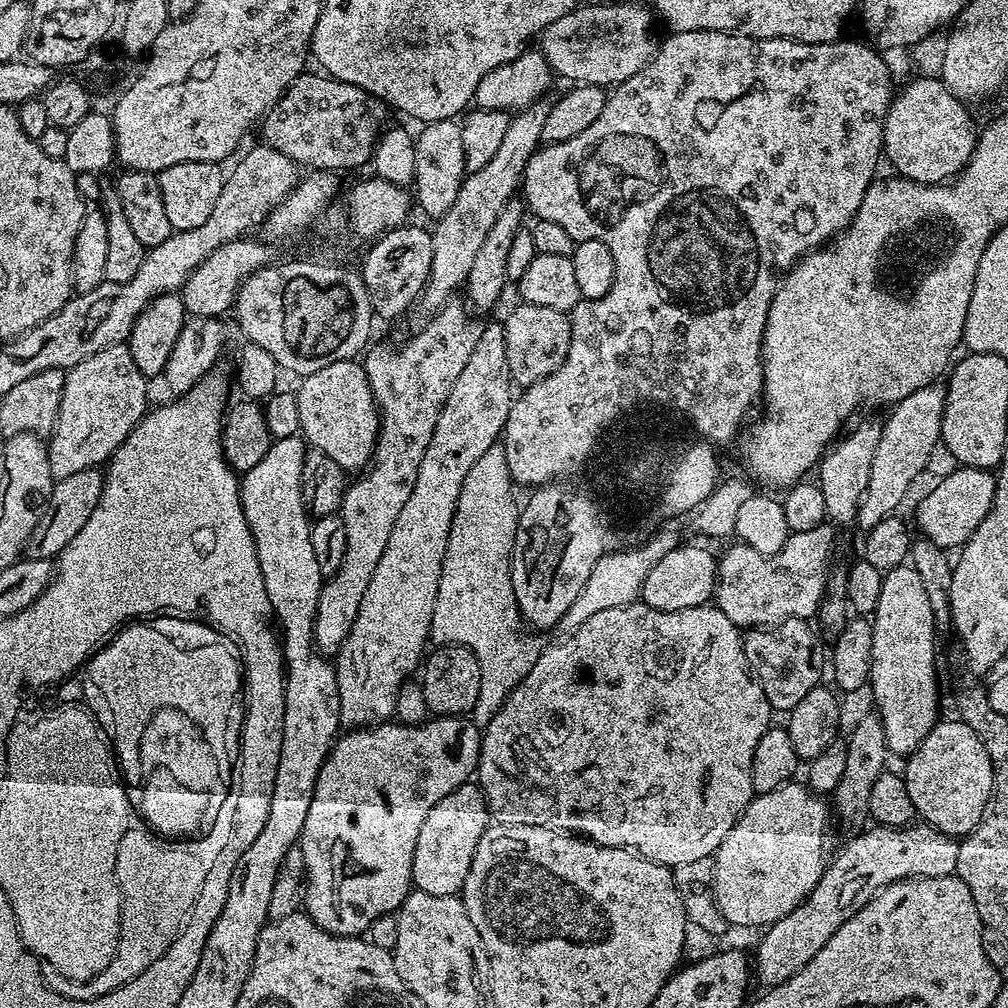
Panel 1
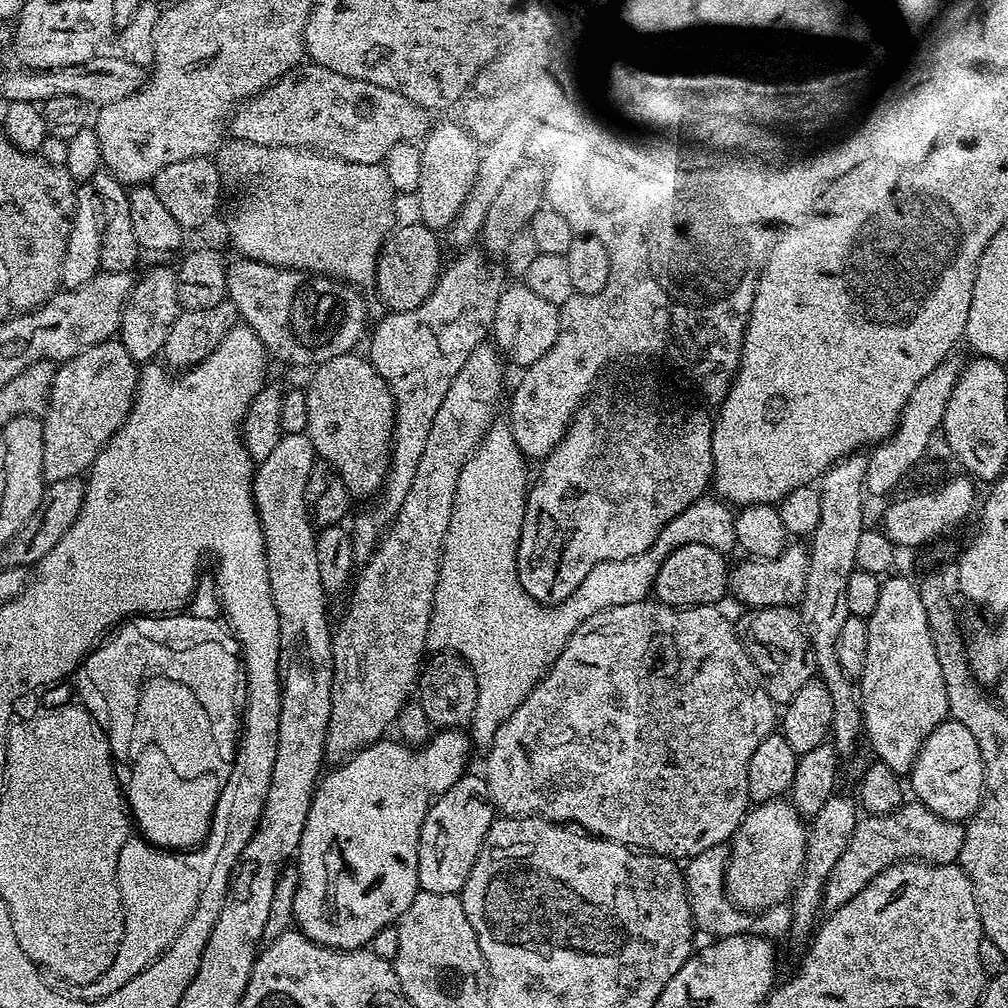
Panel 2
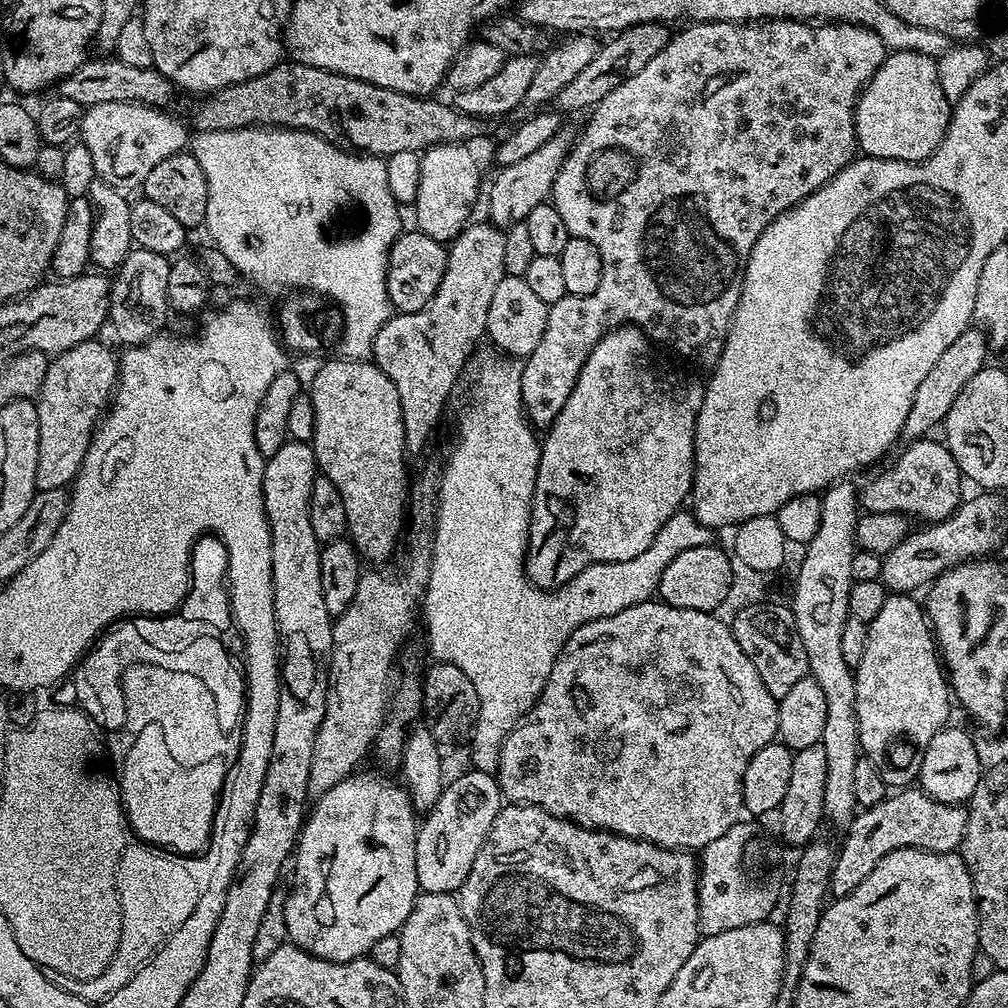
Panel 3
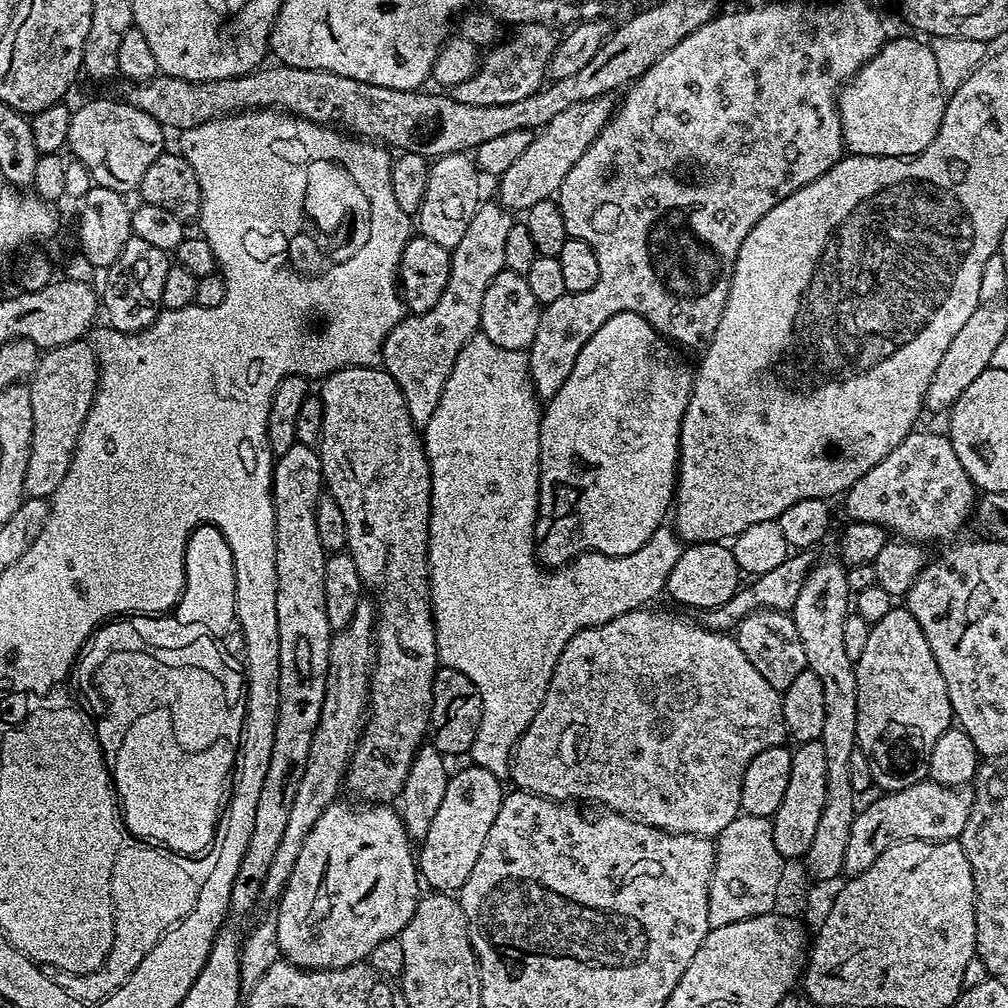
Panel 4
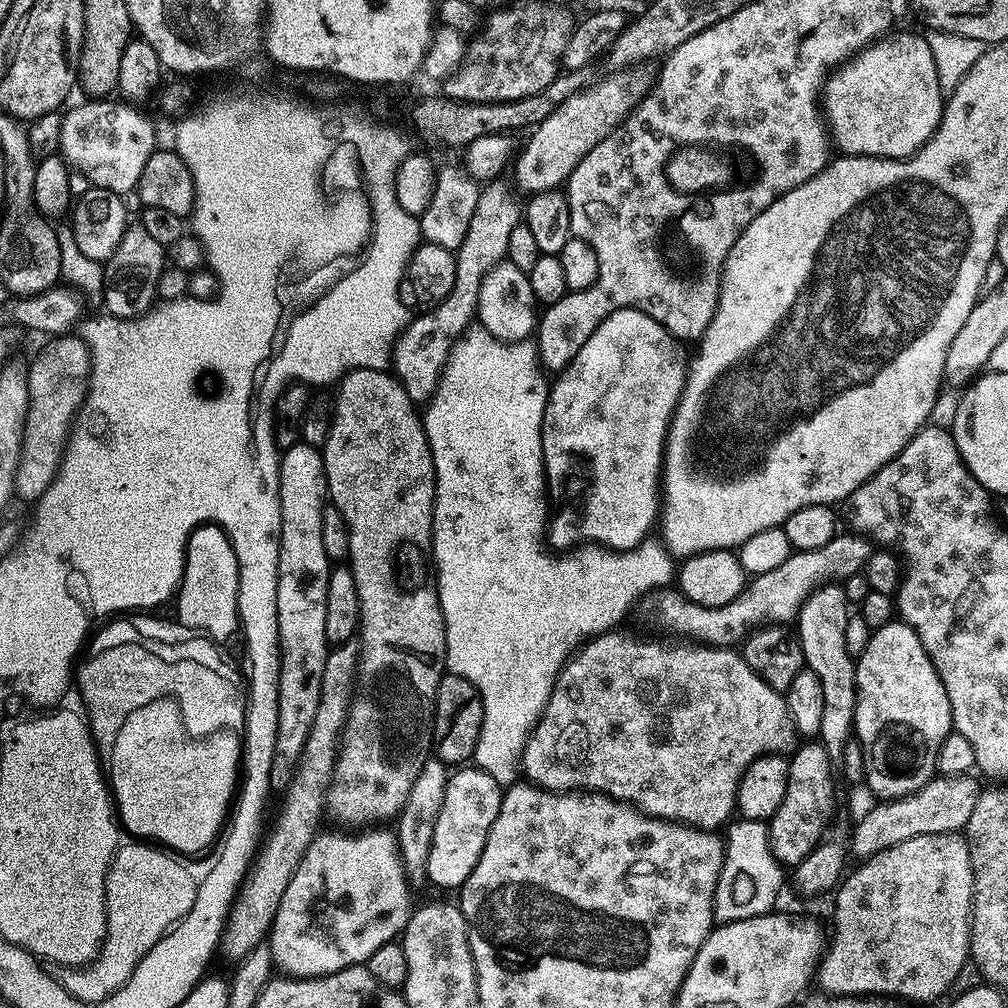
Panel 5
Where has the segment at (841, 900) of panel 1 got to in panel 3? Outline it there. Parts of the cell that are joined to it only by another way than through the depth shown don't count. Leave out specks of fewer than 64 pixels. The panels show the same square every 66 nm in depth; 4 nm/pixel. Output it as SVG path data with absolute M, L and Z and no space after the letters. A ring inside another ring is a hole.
M909 786L893 791L882 802L857 811L843 833L844 845L836 852L830 892L833 897L845 896L878 866L886 854L903 848L921 848L927 852L954 852L963 845L968 821L967 807L938 802L919 787Z

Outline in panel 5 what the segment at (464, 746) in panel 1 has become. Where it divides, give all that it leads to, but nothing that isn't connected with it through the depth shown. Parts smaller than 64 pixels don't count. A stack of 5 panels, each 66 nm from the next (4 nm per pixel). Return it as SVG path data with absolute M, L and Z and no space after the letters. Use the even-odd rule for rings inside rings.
M391 831L376 832L366 836L317 835L306 850L282 902L278 902L278 914L266 937L266 946L272 952L272 963L288 978L329 976L343 968L364 964L378 950L378 946L391 944L403 933L408 922L407 890L410 885L400 862L400 850Z

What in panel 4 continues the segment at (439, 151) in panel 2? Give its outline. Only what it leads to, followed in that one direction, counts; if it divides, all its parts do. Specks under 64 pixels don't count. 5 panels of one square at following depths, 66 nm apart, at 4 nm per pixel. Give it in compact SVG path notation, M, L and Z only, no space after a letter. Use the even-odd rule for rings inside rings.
M459 152L435 157L428 170L426 198L418 213L419 235L430 238L430 242L438 242L438 246L443 248L456 248L470 227L470 218L474 218L474 214L480 209L480 180L482 181L481 173L469 153Z

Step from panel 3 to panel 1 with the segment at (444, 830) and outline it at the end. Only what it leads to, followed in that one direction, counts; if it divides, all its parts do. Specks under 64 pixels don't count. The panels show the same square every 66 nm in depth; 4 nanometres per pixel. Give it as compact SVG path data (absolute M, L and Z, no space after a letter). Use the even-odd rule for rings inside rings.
M469 782L446 794L446 798L438 801L434 810L426 814L426 822L422 822L422 830L418 830L418 846L414 850L412 867L413 885L426 894L457 895L464 887L466 874L470 874L474 850L478 850L478 842L488 827L488 803L479 783Z

